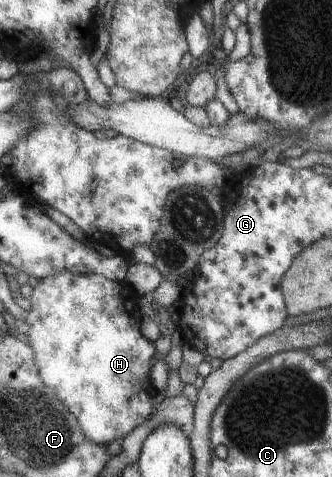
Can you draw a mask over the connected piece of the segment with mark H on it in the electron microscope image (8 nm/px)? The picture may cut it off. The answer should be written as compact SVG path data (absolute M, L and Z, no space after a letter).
M62 271L57 275L46 275L32 283L32 291L29 296L31 306L24 311L23 322L28 325L28 343L33 350L37 373L44 381L46 387L53 390L61 403L69 410L70 414L76 417L81 433L90 441L96 444L107 445L111 440L121 439L129 430L144 422L145 418L151 413L157 402L157 394L153 391L149 381L150 357L155 352L154 344L139 331L138 325L141 319L141 312L137 303L140 295L126 282L108 280L106 277L97 274L72 274Z

